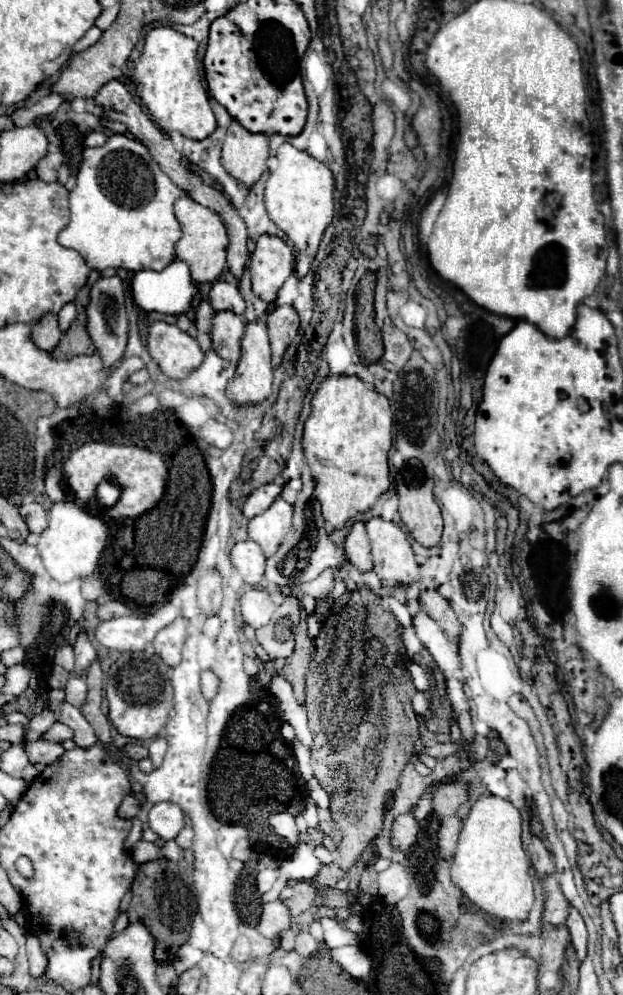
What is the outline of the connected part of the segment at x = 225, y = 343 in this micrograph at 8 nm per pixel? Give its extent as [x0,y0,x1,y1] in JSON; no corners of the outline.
[212,311,244,363]

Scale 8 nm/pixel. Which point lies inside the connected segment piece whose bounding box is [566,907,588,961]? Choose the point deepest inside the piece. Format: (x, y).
(575, 923)

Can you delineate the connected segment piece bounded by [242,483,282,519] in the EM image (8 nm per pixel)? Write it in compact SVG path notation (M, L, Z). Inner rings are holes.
M268 483L268 485L258 487L256 491L252 491L252 495L248 497L248 501L244 503L242 513L248 519L260 515L262 511L266 511L270 507L270 503L274 503L274 499L280 495L280 491L282 491L282 487L276 485L276 483Z

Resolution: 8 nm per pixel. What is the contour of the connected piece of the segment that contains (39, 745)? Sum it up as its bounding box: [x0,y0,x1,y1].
[22,737,64,765]

